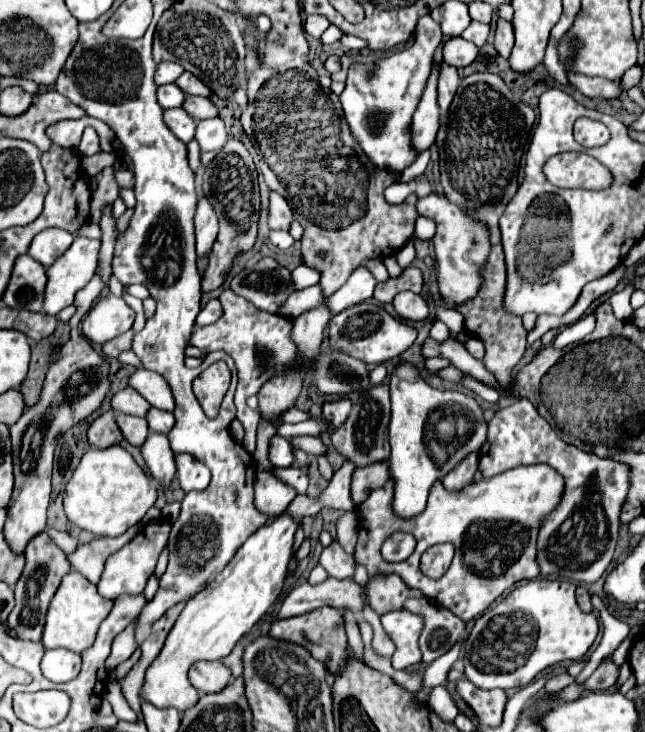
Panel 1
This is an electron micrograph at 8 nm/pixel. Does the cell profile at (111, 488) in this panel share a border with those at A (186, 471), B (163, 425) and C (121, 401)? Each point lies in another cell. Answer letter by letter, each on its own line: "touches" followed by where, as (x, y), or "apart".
A: apart
B: apart
C: apart

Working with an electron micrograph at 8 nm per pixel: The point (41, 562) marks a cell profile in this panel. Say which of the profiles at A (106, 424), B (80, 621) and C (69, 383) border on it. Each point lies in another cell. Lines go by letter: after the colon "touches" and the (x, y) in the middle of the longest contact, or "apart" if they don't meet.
A: apart
B: touches (50, 602)
C: touches (31, 539)

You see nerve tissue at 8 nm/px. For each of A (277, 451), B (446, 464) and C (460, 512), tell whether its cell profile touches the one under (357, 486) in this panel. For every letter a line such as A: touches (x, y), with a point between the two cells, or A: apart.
A: apart
B: touches (388, 470)
C: touches (370, 492)

